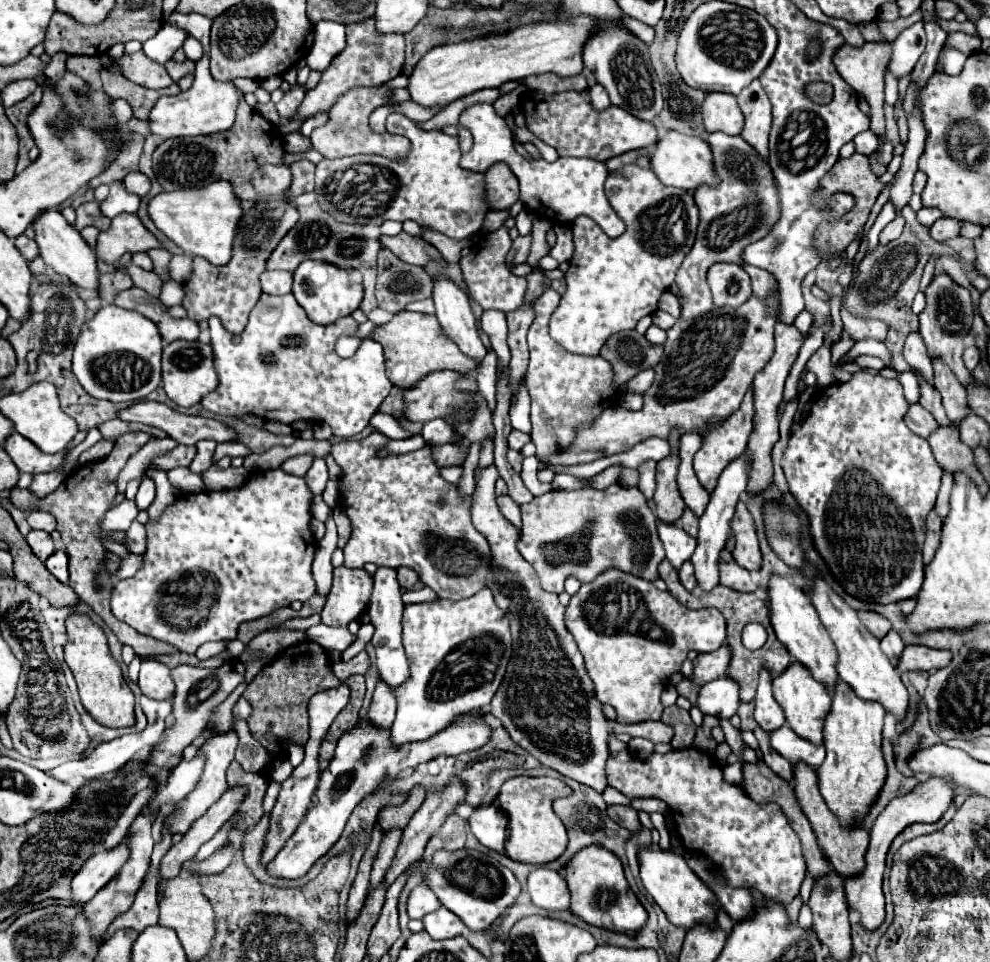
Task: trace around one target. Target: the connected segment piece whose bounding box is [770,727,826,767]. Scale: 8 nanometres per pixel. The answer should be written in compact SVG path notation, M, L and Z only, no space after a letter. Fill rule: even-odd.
M780 727L770 735L770 745L786 757L792 765L804 761L812 767L820 767L824 763L824 745L816 745L800 735L794 735L790 727Z

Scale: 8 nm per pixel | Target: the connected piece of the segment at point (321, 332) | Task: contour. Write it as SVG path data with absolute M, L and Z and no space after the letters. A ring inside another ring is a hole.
M262 293L260 299L258 299L258 303L256 303L256 307L254 307L252 313L250 313L250 321L248 321L246 329L244 329L240 335L232 335L230 331L226 331L224 325L222 325L222 321L220 321L218 317L210 317L210 319L208 319L208 325L210 325L210 333L212 333L212 349L214 349L214 361L216 361L216 373L218 373L220 385L218 385L218 391L214 391L212 395L206 395L200 403L202 403L208 411L212 411L212 413L216 413L216 415L232 415L232 417L256 415L256 417L262 417L264 421L278 421L278 423L294 423L294 421L298 421L298 419L302 419L302 421L324 421L324 423L328 423L328 425L332 427L332 433L334 433L336 437L348 439L348 437L358 435L358 433L368 425L370 417L378 411L380 403L384 401L384 397L386 397L386 395L390 393L390 389L392 389L392 383L390 383L390 379L386 377L386 369L384 369L382 345L380 345L378 341L374 341L374 339L370 339L370 337L364 337L364 339L360 341L358 351L356 351L352 357L342 359L342 357L334 351L334 345L336 345L336 341L338 341L342 335L356 335L358 323L356 323L352 317L342 317L342 319L338 319L336 323L326 325L326 327L324 327L324 325L316 325L316 323L312 323L312 321L306 317L304 309L298 305L298 301L294 299L292 293L288 293L288 295L266 295L266 293Z

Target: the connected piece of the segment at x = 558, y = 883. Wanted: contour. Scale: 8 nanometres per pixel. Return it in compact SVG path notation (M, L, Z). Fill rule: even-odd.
M538 867L528 875L528 893L532 903L548 911L570 909L570 889L566 879L552 869Z

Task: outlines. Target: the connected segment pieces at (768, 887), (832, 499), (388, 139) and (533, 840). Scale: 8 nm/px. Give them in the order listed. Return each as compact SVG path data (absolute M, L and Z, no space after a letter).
M690 747L666 755L652 753L642 761L624 749L608 759L608 785L630 799L656 797L666 801L684 847L710 857L730 883L754 887L778 903L790 903L798 895L806 861L802 859L800 839L792 831L786 815L774 803L760 807L744 795L742 787L726 783L722 779L722 767L708 753Z
M854 373L852 379L848 383L834 383L830 387L822 387L814 393L812 397L812 409L810 413L804 417L804 421L796 427L796 431L792 433L788 447L784 451L782 457L782 469L788 481L788 487L792 491L792 495L796 497L798 505L802 507L802 511L808 515L810 519L810 533L814 537L816 549L820 551L820 555L824 557L824 561L828 563L832 575L844 585L846 593L860 597L864 601L876 601L876 603L894 603L894 601L902 601L902 599L910 599L916 597L920 587L922 587L922 579L924 579L924 563L922 563L922 543L926 537L926 515L928 511L934 507L936 503L936 495L938 495L938 487L940 487L940 475L942 475L942 467L938 465L938 461L934 459L930 445L924 437L912 433L906 423L904 423L904 413L906 413L908 401L904 399L902 393L902 385L898 381L892 379L884 379L882 375L870 375L870 373Z
M360 87L360 89L352 89L346 95L340 97L340 101L334 105L334 109L330 111L330 121L324 127L318 127L312 131L310 139L312 145L318 153L322 153L326 159L334 159L334 157L346 157L346 155L356 155L356 153L372 153L372 155L382 155L388 159L402 159L406 157L406 153L410 151L410 141L406 141L406 137L398 137L398 135L378 135L372 133L368 127L368 117L370 113L386 103L386 97L390 95L390 89L384 87Z
M514 777L502 785L498 801L508 817L506 853L510 859L520 863L544 865L556 861L566 851L568 835L564 823L552 811L552 801L556 797L568 795L572 795L572 787L552 777Z

